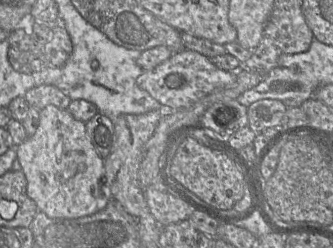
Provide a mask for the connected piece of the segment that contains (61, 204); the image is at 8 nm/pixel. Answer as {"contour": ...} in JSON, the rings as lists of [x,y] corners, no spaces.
{"contour":[[[48,105],[39,111],[39,125],[34,135],[16,147],[17,163],[27,181],[27,195],[50,218],[76,219],[95,214],[112,199],[105,177],[104,160],[89,140],[85,123],[73,118],[68,110]]]}

